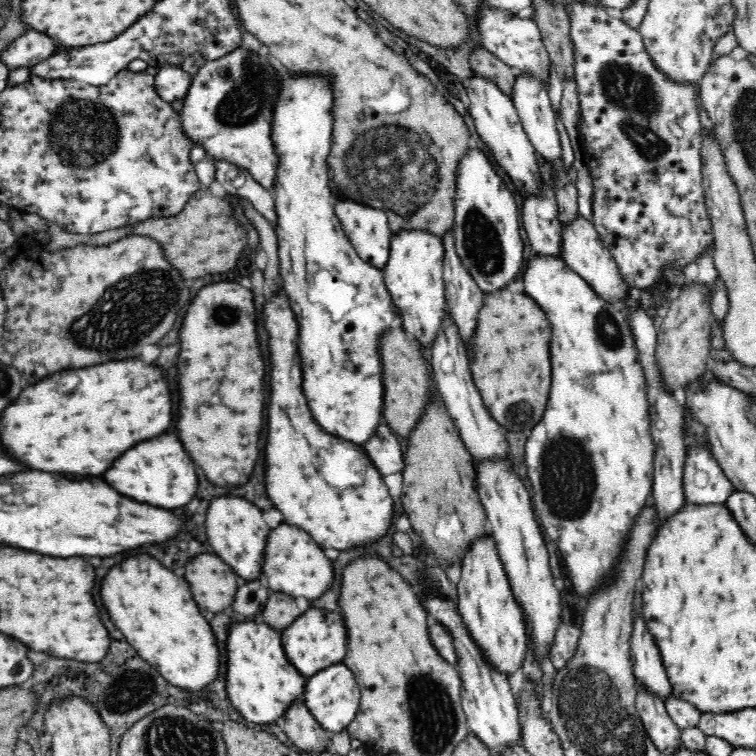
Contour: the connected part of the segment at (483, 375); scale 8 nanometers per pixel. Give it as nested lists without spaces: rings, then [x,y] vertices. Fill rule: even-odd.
[[[506,289],[498,290],[494,294],[484,295],[484,312],[478,314],[480,318],[480,328],[474,338],[472,354],[470,354],[470,370],[472,370],[473,381],[479,390],[480,396],[488,409],[492,418],[508,430],[522,432],[522,430],[532,430],[540,420],[546,410],[548,402],[548,392],[550,392],[550,320],[546,318],[544,310],[530,298],[526,292],[518,293]],[[526,338],[534,340],[534,352],[512,352],[512,350],[522,350],[522,344]]]

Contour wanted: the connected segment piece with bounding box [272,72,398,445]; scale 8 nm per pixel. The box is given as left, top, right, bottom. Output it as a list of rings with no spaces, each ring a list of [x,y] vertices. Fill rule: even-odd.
[[[280,74],[280,98],[278,98],[278,108],[274,112],[274,122],[272,122],[272,139],[276,145],[276,151],[280,155],[280,166],[278,166],[278,178],[276,178],[276,214],[278,215],[275,234],[278,238],[278,255],[280,258],[279,274],[280,287],[283,289],[283,294],[288,299],[289,307],[292,309],[294,318],[298,323],[298,332],[296,337],[297,355],[299,358],[302,379],[302,394],[305,396],[309,411],[312,413],[314,420],[330,434],[340,436],[340,439],[346,439],[353,443],[363,445],[370,438],[376,436],[376,428],[384,422],[384,375],[382,375],[382,353],[380,353],[381,339],[398,324],[398,314],[396,308],[391,301],[390,293],[388,292],[383,272],[378,268],[372,267],[359,258],[359,254],[352,246],[350,239],[345,235],[345,230],[336,216],[334,206],[335,194],[330,187],[329,171],[326,166],[326,157],[331,147],[332,134],[332,97],[328,78],[325,76],[300,76],[300,78],[292,78],[289,74]]]

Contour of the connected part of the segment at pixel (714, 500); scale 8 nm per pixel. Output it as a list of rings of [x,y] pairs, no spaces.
[[[693,444],[686,451],[683,487],[687,503],[696,506],[722,506],[734,492],[732,483],[726,479],[712,452],[695,448]]]

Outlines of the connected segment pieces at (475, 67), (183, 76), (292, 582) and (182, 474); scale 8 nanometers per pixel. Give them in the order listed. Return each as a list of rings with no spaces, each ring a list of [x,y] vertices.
[[[483,47],[472,52],[470,66],[473,74],[477,74],[482,80],[493,82],[494,86],[498,87],[498,90],[502,90],[512,99],[516,76],[519,76],[517,70],[513,70],[507,64],[498,60],[491,52],[488,52]]]
[[[163,64],[154,71],[155,89],[165,101],[180,100],[185,98],[191,85],[192,75],[184,69]]]
[[[282,524],[275,530],[276,532],[272,532],[270,536],[266,562],[264,562],[264,574],[266,578],[270,578],[268,580],[270,588],[290,594],[294,598],[304,596],[308,600],[320,598],[324,588],[328,592],[334,582],[334,568],[330,566],[330,560],[326,558],[326,554],[314,544],[314,540],[304,530],[298,530],[286,524]]]
[[[162,434],[154,440],[136,444],[136,448],[130,448],[128,452],[124,452],[124,456],[120,456],[120,460],[116,460],[116,464],[104,474],[104,478],[120,494],[162,508],[186,506],[198,490],[196,464],[188,456],[176,434]]]

